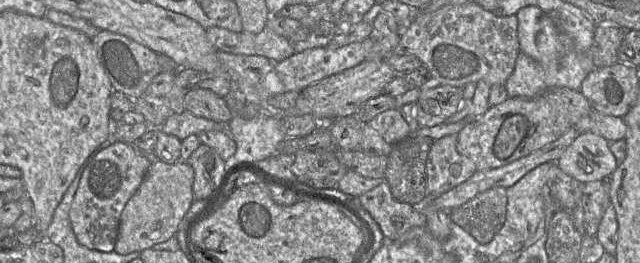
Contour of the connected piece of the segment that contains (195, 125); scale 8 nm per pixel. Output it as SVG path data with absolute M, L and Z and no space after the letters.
M185 110L179 114L173 113L168 117L161 126L161 130L166 134L174 135L180 140L184 140L192 134L198 135L201 132L212 130L228 132L228 123L198 117Z

